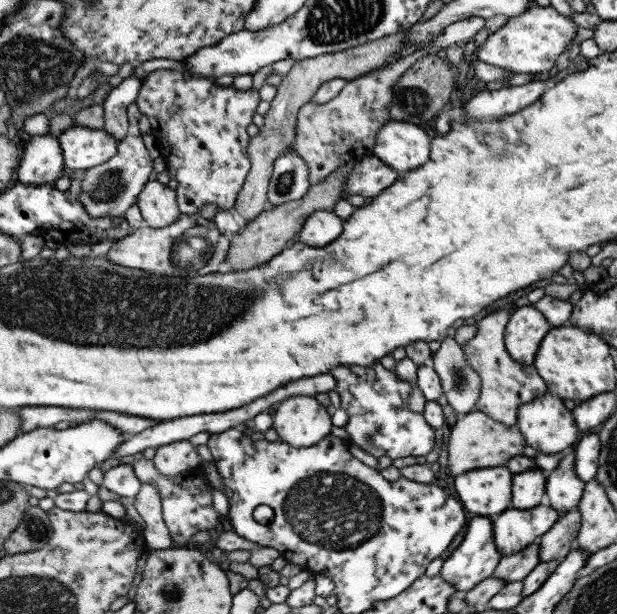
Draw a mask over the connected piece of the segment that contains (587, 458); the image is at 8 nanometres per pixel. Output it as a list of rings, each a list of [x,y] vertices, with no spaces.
[[[596,433],[582,435],[574,446],[575,472],[580,481],[588,483],[596,477],[598,471],[598,458],[600,458],[600,437]]]

